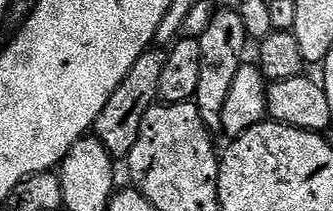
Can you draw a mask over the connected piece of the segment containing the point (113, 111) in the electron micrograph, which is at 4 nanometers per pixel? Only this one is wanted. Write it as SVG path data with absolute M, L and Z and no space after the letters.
M150 49L141 54L139 61L131 65L131 73L127 73L119 89L111 93L111 101L107 101L103 113L99 113L95 138L109 150L114 160L124 160L131 153L131 149L135 149L135 141L139 137L139 125L147 109L154 107L159 99L159 76L163 74L165 57L166 52L161 49Z

